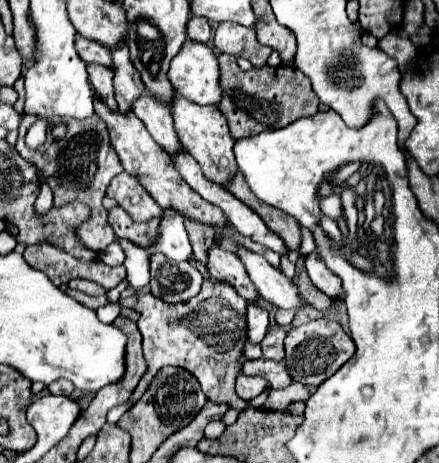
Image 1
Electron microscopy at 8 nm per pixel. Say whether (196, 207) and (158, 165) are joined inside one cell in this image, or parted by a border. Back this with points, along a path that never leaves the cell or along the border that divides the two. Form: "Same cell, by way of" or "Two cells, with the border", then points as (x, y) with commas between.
Same cell, by way of (165, 184)

